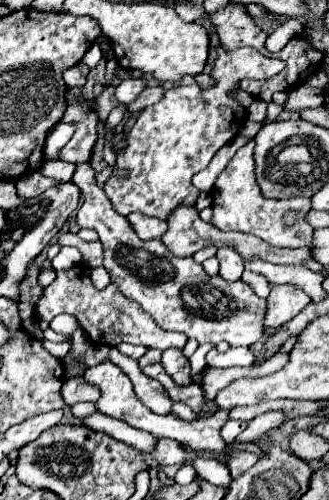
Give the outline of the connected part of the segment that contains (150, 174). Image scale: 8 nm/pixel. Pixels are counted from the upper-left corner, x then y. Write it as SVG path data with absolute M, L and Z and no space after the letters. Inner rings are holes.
M223 46L217 48L213 64L215 86L201 90L197 84L173 86L165 96L141 110L135 126L127 134L127 150L117 156L117 168L129 168L129 178L111 176L105 182L105 194L117 214L143 212L167 220L177 206L195 206L199 190L191 184L191 178L207 168L215 152L231 142L245 122L245 108L231 96L245 78L271 78L285 68L283 60L267 58L255 48L237 48L233 52Z

